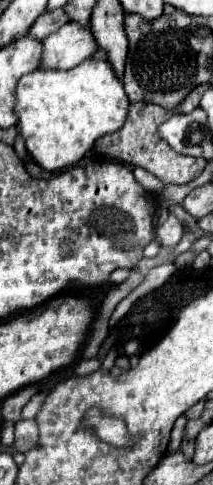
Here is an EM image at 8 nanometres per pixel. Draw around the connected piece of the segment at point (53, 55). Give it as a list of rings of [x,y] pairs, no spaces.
[[[69,22],[65,26],[61,26],[57,32],[49,34],[45,40],[43,40],[43,62],[41,62],[41,68],[59,68],[59,70],[69,70],[69,68],[75,68],[77,64],[81,64],[83,60],[91,58],[95,52],[97,52],[97,42],[93,38],[93,32],[91,32],[91,24],[75,24],[75,22]]]

